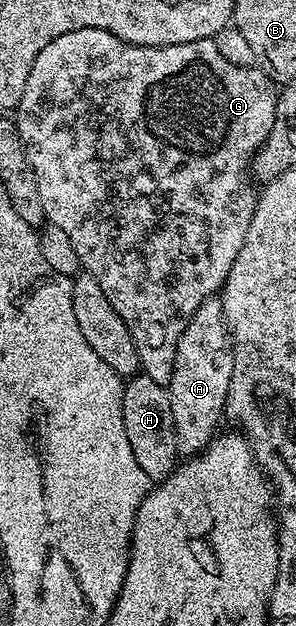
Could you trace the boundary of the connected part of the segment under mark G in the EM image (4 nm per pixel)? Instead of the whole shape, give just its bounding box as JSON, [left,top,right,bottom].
[16,27,277,388]

